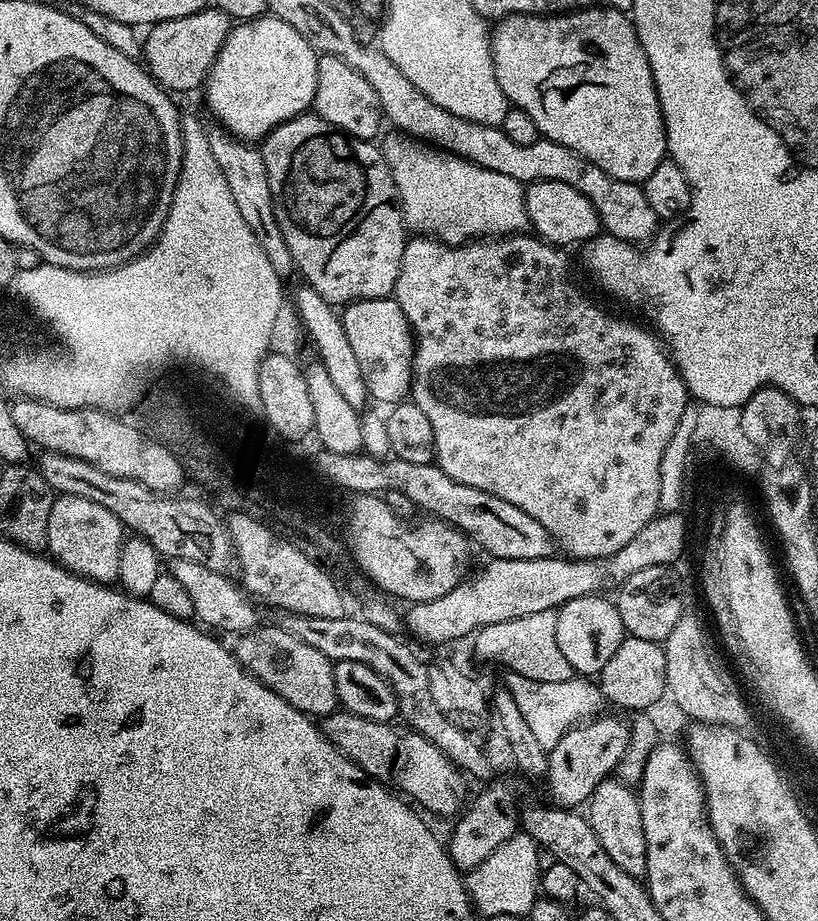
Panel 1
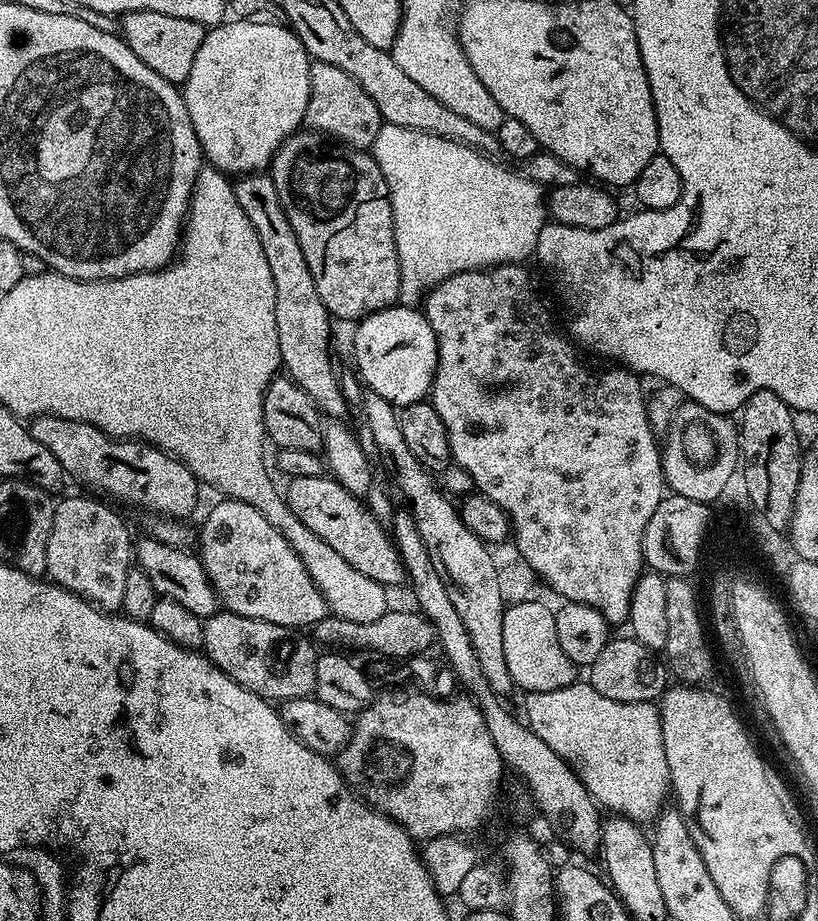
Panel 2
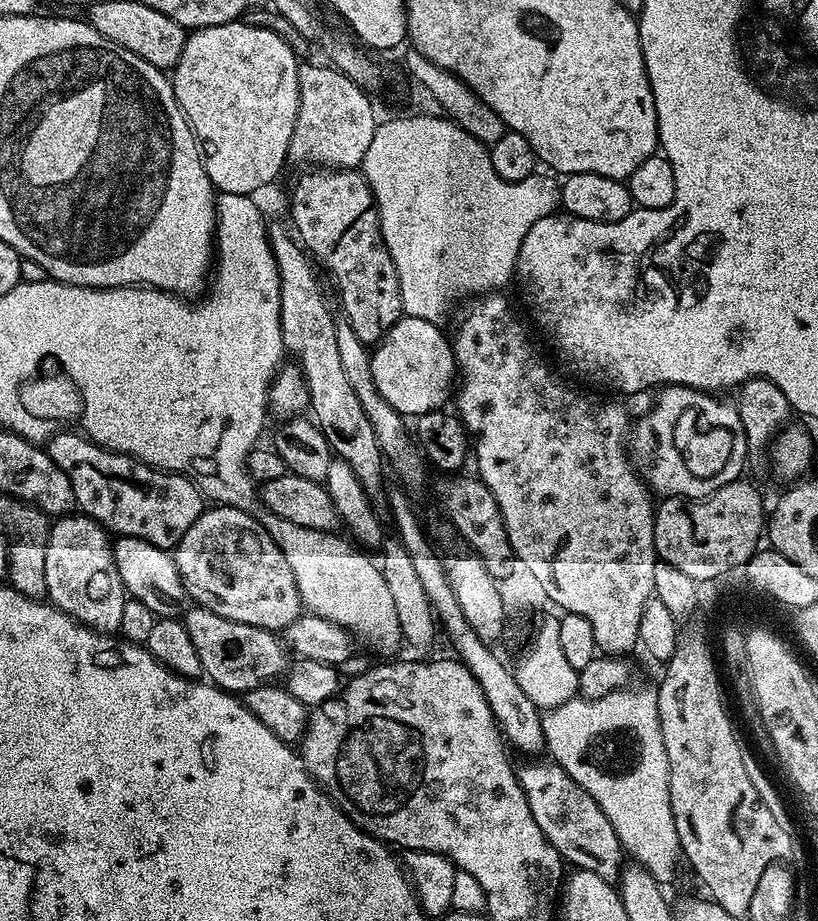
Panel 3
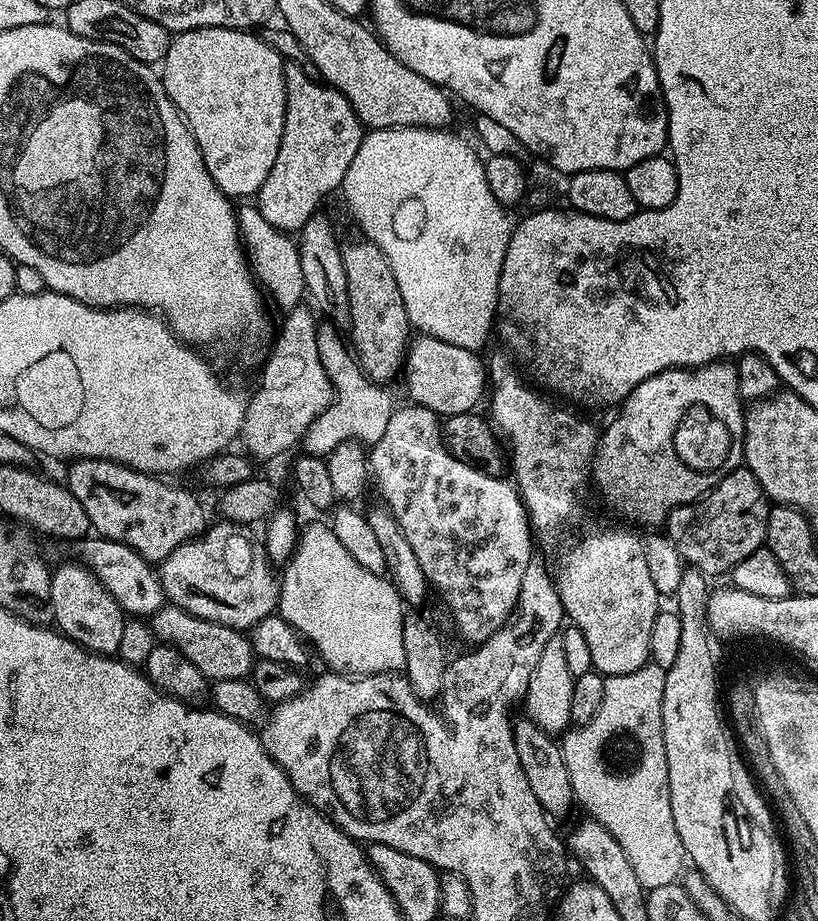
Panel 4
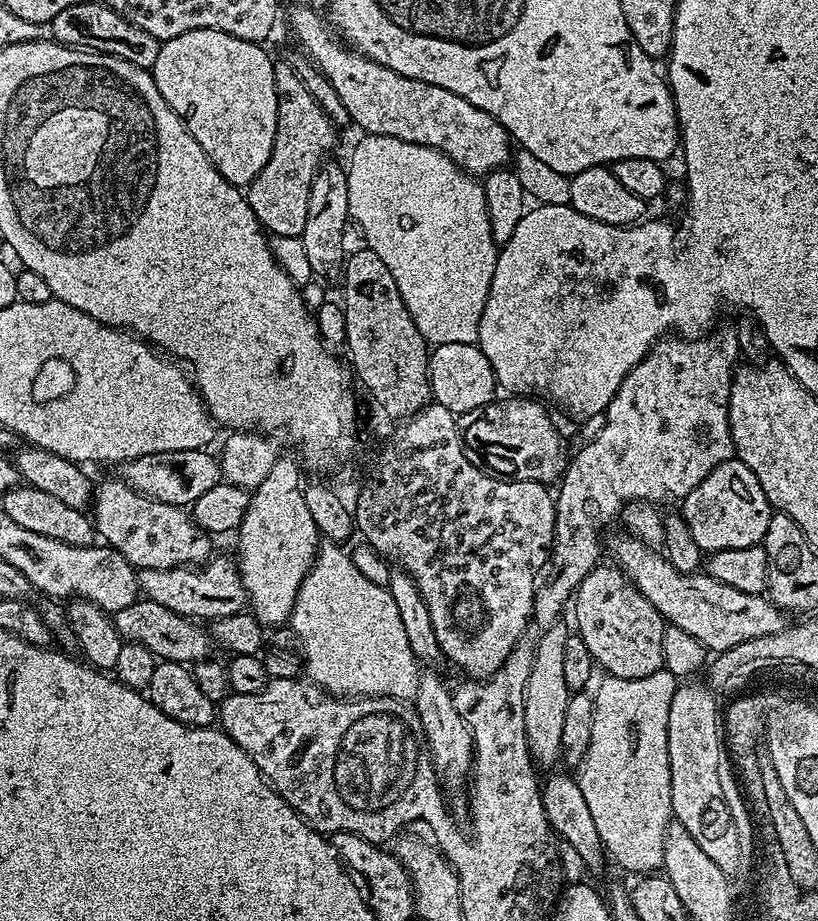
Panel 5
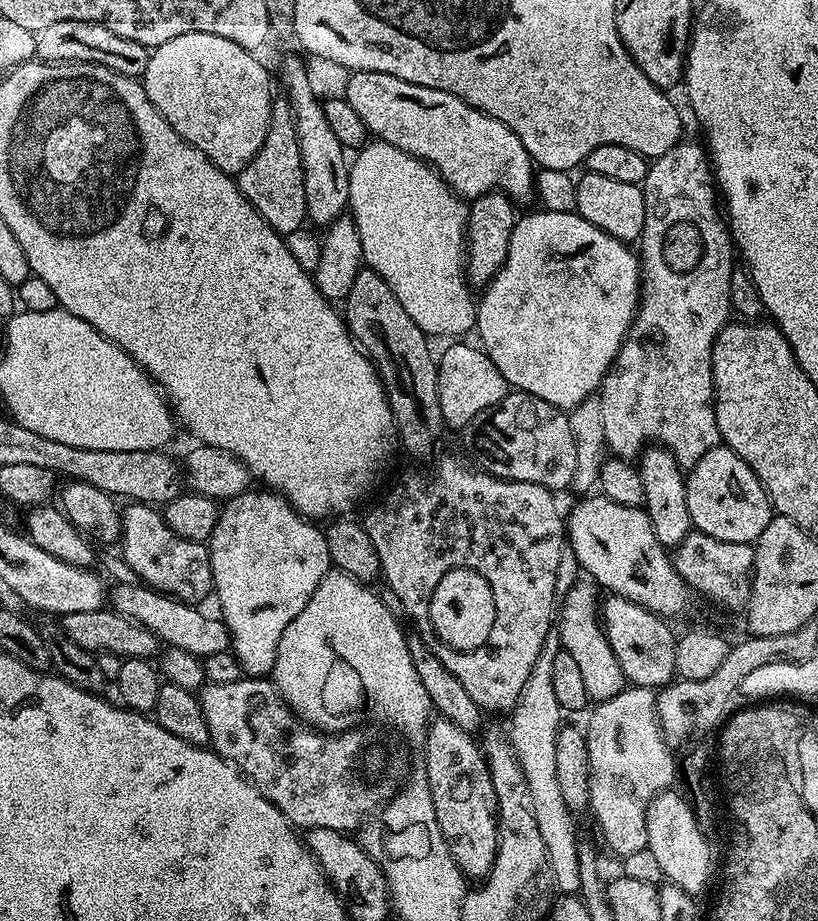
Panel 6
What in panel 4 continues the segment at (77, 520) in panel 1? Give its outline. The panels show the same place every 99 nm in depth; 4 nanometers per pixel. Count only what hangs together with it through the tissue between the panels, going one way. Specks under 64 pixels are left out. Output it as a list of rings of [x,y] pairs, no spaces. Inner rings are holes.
[[[68,562],[53,569],[51,606],[53,623],[57,629],[77,644],[100,655],[115,655],[119,651],[126,613],[112,592],[87,565]]]

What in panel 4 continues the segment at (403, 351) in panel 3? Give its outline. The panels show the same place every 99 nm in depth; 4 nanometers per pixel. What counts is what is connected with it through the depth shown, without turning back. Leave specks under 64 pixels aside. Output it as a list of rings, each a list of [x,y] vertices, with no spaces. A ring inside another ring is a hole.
[[[417,335],[409,343],[406,349],[406,359],[402,364],[402,380],[404,376],[404,384],[408,387],[407,399],[413,404],[420,404],[424,408],[429,408],[440,418],[473,411],[477,407],[475,404],[480,400],[480,394],[483,390],[485,393],[486,390],[485,385],[484,388],[482,386],[482,382],[485,383],[486,380],[482,360],[480,364],[480,360],[476,356],[479,355],[473,349],[450,346],[450,342],[442,342],[433,336]]]

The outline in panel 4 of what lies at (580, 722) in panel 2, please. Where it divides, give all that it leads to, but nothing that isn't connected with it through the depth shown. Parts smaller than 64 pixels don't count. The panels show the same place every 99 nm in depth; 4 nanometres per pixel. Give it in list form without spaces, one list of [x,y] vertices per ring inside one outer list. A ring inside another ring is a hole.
[[[649,662],[630,674],[607,677],[602,702],[596,713],[579,726],[569,727],[563,733],[564,740],[560,744],[575,803],[581,804],[591,819],[614,834],[614,842],[622,846],[622,854],[626,854],[630,870],[634,870],[645,890],[677,883],[686,868],[684,847],[678,838],[678,826],[674,826],[674,810],[670,810],[670,786],[662,730],[664,674],[665,669]]]

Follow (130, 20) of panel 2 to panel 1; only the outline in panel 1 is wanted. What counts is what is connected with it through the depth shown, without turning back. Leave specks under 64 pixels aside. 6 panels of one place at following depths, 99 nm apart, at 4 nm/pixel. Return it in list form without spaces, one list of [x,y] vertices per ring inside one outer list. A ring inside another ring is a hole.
[[[211,6],[186,18],[158,22],[147,29],[148,37],[143,37],[143,63],[152,79],[169,93],[192,92],[196,87],[197,91],[207,81],[218,50],[226,42],[229,27],[227,14]]]

